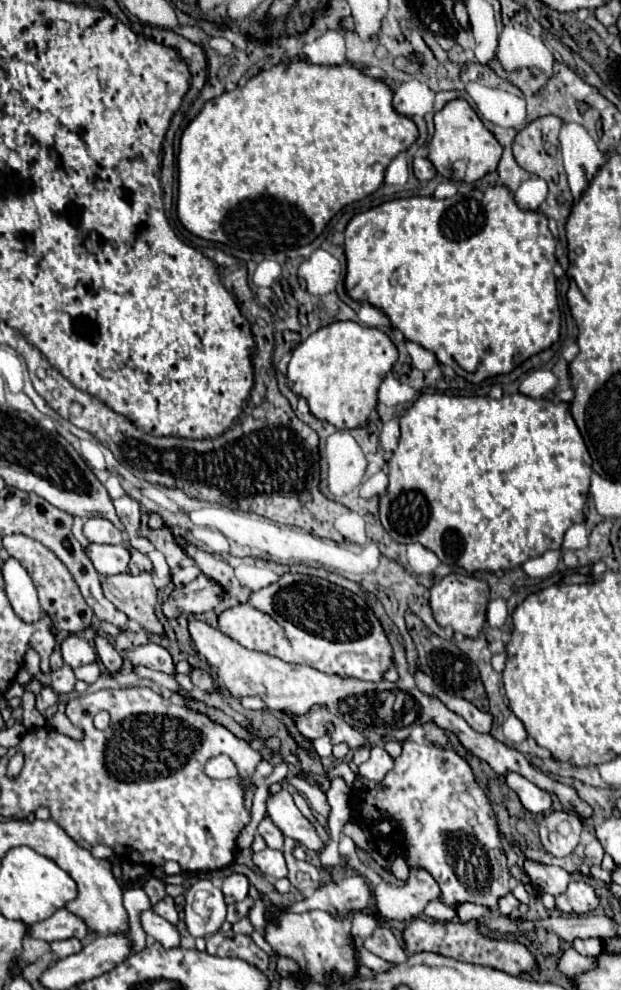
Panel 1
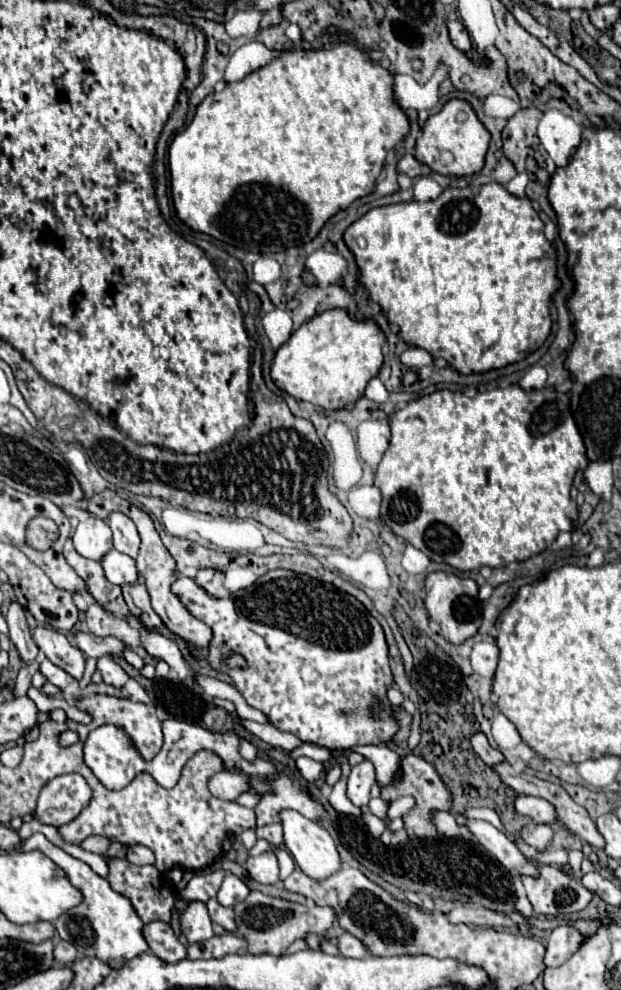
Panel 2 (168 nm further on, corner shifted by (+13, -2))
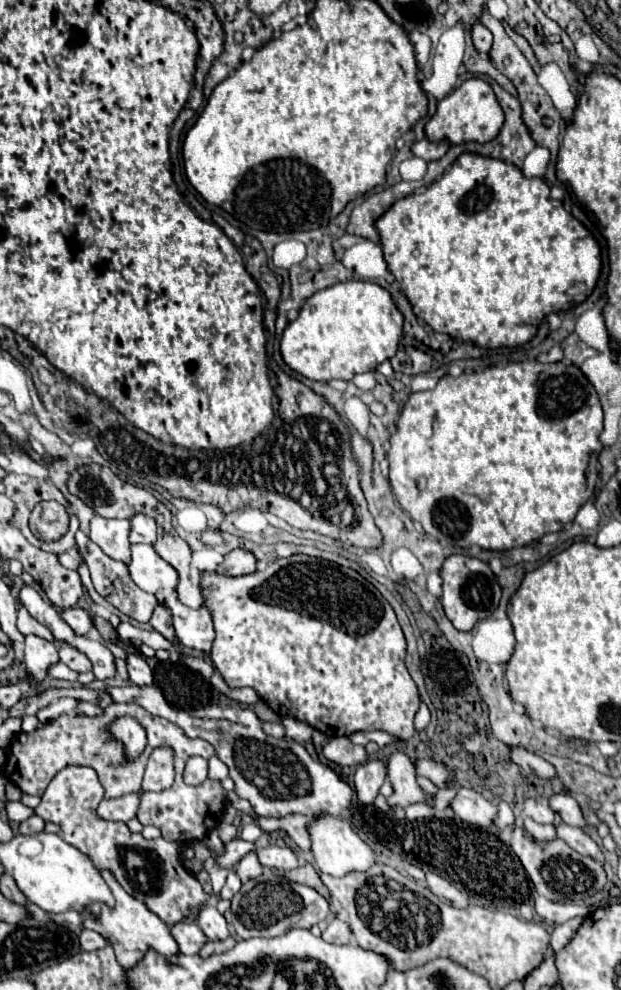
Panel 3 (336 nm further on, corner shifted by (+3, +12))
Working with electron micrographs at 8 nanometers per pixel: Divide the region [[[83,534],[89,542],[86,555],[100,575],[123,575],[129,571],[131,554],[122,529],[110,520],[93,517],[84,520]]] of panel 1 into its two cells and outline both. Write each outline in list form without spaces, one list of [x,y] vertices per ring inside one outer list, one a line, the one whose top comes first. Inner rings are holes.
[[[93,517],[84,520],[83,534],[89,543],[100,545],[126,544],[126,537],[122,529],[116,528],[110,520]]]
[[[89,543],[85,549],[86,555],[92,560],[94,568],[100,575],[123,575],[129,571],[131,554],[128,544],[100,545]]]

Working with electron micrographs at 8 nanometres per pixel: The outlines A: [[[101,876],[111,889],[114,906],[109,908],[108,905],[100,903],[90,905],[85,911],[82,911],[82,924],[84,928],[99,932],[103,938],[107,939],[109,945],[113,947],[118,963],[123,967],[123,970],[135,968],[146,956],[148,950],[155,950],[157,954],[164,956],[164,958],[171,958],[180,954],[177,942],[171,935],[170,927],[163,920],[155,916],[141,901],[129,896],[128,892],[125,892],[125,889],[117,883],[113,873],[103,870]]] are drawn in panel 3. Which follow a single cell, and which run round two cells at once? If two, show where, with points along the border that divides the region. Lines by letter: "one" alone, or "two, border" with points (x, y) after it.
A: one

